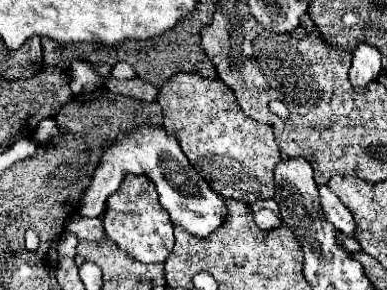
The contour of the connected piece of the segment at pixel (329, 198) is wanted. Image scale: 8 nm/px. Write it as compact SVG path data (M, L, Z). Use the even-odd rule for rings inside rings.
M324 185L318 189L320 193L320 205L322 205L322 213L324 217L336 225L338 231L354 237L354 219L352 213L340 203L340 199Z

